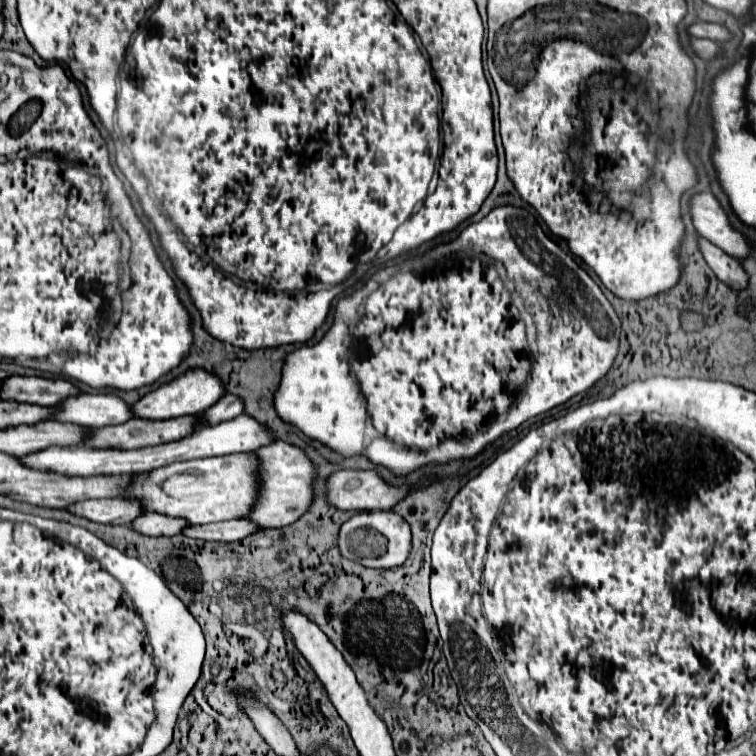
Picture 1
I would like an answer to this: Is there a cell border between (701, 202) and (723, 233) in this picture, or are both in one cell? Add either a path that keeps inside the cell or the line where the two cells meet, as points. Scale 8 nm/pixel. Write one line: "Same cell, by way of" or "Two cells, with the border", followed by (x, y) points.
Same cell, by way of (709, 230), (722, 237)

